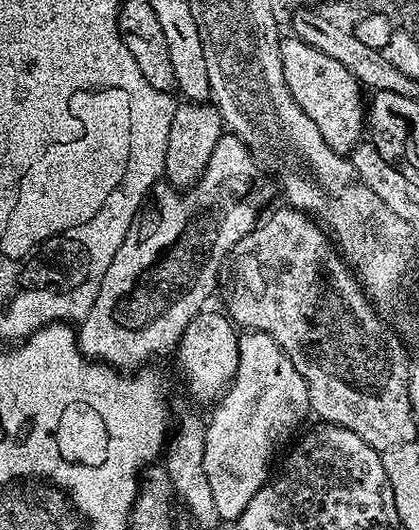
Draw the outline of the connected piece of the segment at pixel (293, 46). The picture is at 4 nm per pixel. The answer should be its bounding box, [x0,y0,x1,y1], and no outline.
[279,38,365,156]

